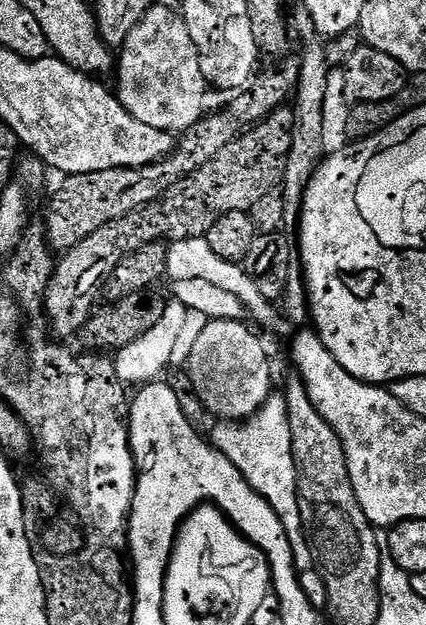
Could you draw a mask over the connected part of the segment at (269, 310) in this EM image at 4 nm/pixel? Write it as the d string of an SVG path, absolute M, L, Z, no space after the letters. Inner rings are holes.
M190 238L189 240L170 243L167 249L167 273L174 282L187 280L204 280L225 292L237 296L241 300L244 311L252 318L260 322L267 330L279 334L285 327L285 319L280 309L259 292L257 281L250 277L240 263L223 260L213 252L206 238Z

